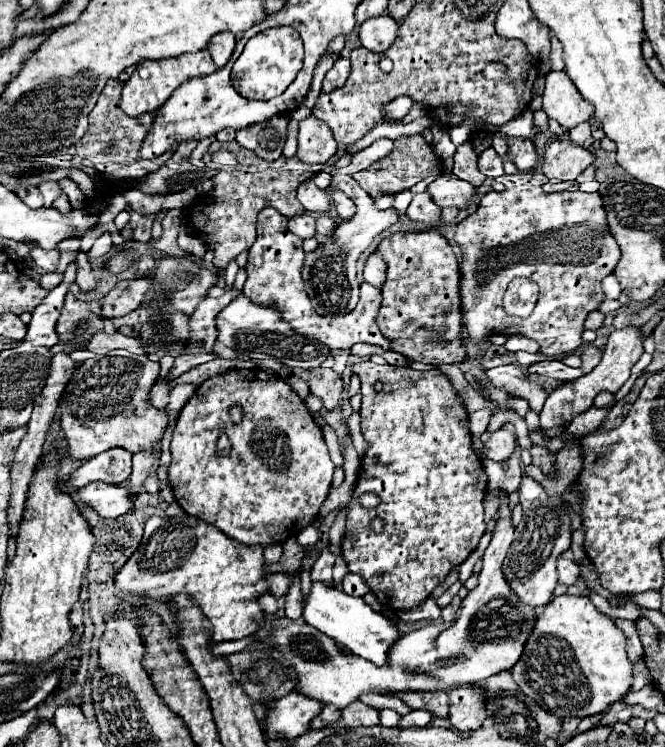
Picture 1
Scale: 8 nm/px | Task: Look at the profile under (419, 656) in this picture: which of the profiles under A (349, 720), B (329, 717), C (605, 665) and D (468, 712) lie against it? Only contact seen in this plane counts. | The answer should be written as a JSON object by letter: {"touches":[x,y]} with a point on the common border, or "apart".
{"A":{"touches":[350,703]},"B":{"touches":[334,705]},"C":{"touches":[526,641]},"D":{"touches":[461,686]}}

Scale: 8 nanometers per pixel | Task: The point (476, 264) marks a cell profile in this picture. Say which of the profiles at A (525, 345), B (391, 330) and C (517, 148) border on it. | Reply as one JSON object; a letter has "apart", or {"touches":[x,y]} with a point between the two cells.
{"A":{"touches":[528,337]},"B":{"touches":[460,302]},"C":{"touches":[527,170]}}

